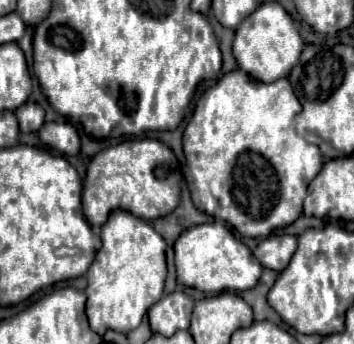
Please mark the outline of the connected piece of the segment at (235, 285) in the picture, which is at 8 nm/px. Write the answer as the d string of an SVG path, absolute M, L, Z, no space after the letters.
M224 221L204 223L186 229L174 243L174 265L178 283L200 289L204 293L246 291L252 289L262 275L260 263Z

